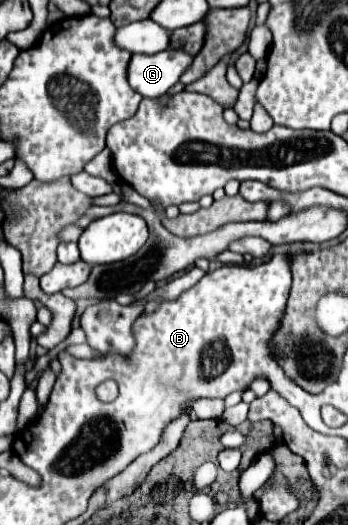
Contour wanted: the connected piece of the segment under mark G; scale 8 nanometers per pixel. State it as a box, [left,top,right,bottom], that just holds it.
[128,50,194,98]

